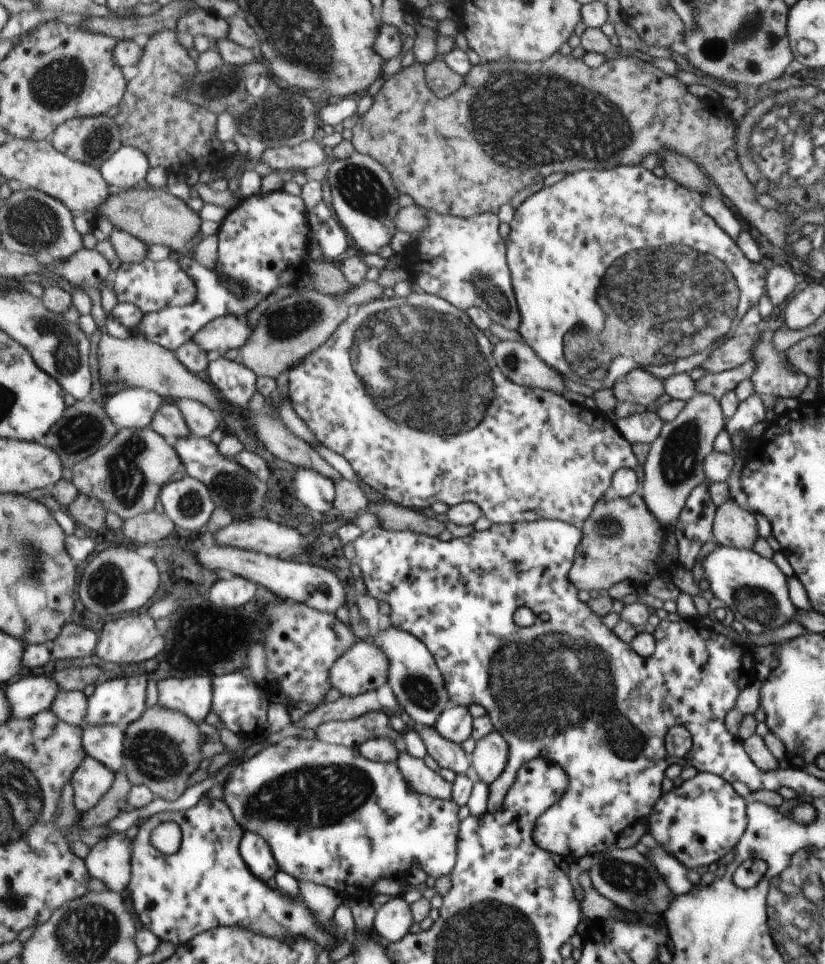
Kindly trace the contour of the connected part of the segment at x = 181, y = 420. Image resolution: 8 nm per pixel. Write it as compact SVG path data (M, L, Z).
M167 401L155 414L153 418L152 427L155 432L158 432L161 436L165 436L165 440L169 441L169 444L175 446L181 438L189 438L193 435L181 408L177 404L173 404L171 401Z

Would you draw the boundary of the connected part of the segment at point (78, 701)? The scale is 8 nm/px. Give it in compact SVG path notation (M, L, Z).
M60 690L51 709L61 720L81 727L89 716L89 697L84 691Z

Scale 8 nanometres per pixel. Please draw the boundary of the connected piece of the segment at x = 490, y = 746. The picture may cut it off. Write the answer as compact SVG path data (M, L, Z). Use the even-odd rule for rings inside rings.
M492 730L474 742L471 756L471 776L489 786L503 772L507 758L507 743L497 731Z

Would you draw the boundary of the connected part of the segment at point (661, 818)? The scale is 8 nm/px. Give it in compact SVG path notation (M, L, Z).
M698 772L689 780L684 780L679 786L674 786L671 792L657 799L649 816L649 824L645 824L649 834L659 848L663 848L669 856L676 857L686 869L696 869L699 866L713 865L733 849L745 830L745 802L739 798L728 781L713 773Z

